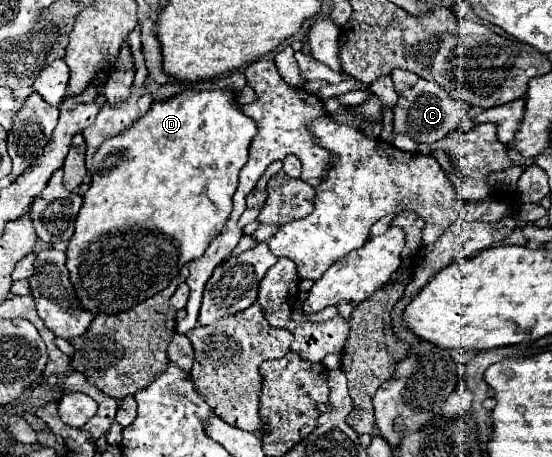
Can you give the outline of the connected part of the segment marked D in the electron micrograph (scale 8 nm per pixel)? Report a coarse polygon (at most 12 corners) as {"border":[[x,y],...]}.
{"border":[[183,89],[97,149],[67,245],[119,313],[201,257],[257,123]]}

